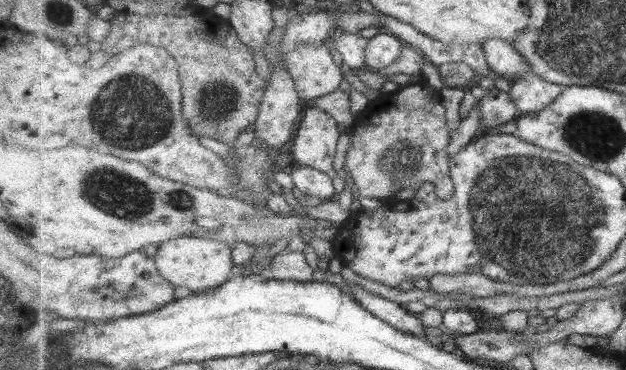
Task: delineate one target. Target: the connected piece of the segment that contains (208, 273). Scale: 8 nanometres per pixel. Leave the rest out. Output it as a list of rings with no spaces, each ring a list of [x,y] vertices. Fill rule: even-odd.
[[[182,237],[163,242],[154,256],[159,273],[174,286],[186,286],[194,293],[222,286],[232,278],[237,267],[233,261],[231,246],[221,240],[198,237]]]

